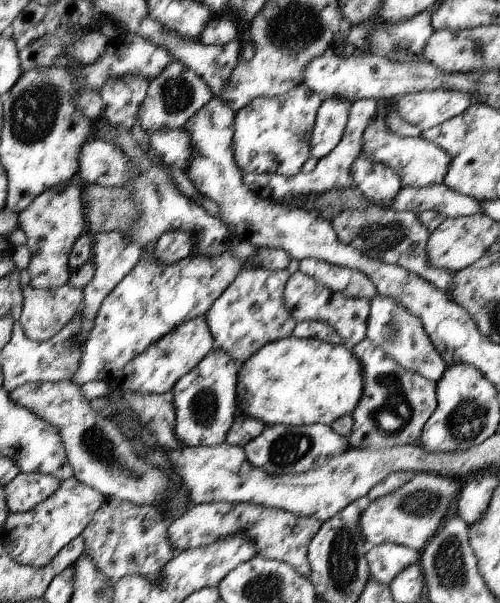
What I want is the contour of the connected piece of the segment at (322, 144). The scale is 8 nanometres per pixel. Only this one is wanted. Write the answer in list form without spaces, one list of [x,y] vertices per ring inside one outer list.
[[[325,97],[317,111],[314,129],[310,138],[310,156],[321,160],[343,138],[351,105],[342,98]]]

